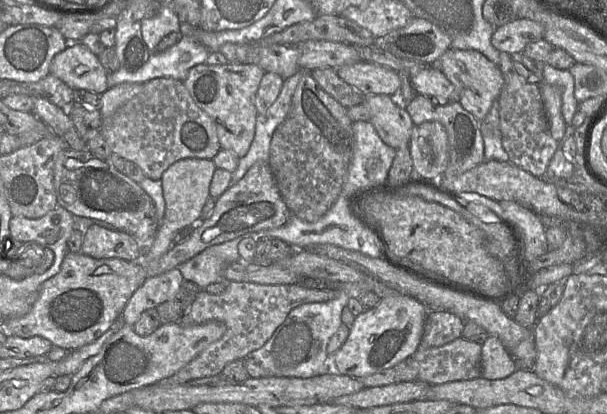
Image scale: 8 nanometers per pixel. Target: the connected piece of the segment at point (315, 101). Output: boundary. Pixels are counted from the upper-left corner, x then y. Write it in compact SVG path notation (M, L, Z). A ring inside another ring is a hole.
M306 73L296 86L290 110L271 138L269 165L292 215L307 222L322 217L340 195L354 148L347 108Z

